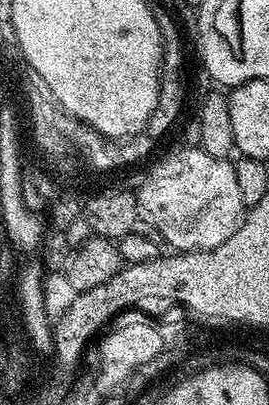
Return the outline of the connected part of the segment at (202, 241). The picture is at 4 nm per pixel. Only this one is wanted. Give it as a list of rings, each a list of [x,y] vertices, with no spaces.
[[[197,145],[164,156],[136,190],[136,206],[141,222],[147,223],[163,244],[171,243],[178,253],[207,251],[228,241],[244,218],[234,163],[212,157]]]

